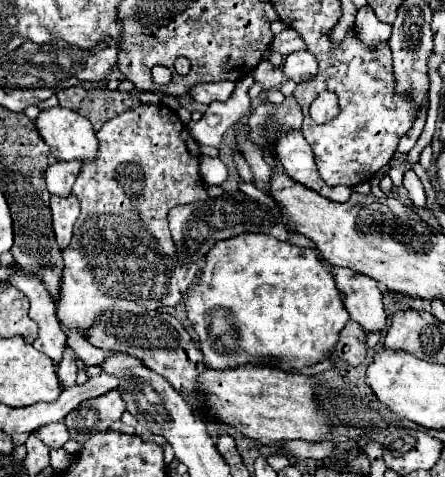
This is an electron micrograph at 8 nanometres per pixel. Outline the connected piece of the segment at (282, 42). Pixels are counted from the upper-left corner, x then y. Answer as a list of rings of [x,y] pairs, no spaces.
[[[284,28],[280,34],[274,36],[272,48],[274,48],[276,52],[282,52],[284,56],[288,56],[288,54],[294,52],[294,50],[306,50],[306,44],[304,44],[304,40],[300,38],[300,34],[298,34],[296,30]]]

